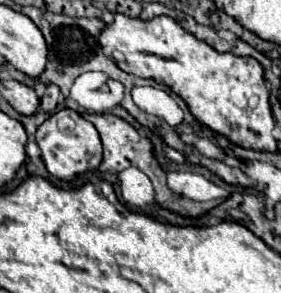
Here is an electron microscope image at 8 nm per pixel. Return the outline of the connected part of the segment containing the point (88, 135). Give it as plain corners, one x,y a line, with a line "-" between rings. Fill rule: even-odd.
69,108
55,112
47,122
43,122
37,130
35,140
41,148
41,156
43,156
43,162
49,170
49,174
53,174
55,178
65,180
65,182
73,180
77,174
95,170
103,158
101,140
99,140
99,132
95,130
95,126

